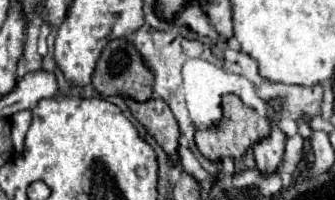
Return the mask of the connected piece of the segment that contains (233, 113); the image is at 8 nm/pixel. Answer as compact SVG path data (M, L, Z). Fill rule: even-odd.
M231 93L223 95L221 109L223 109L223 117L219 119L219 123L215 123L213 127L197 129L195 131L197 149L207 159L219 161L221 157L241 157L249 145L253 145L255 141L263 139L269 133L269 121L267 121L267 117L263 117L255 109L247 107L237 95L231 95Z

